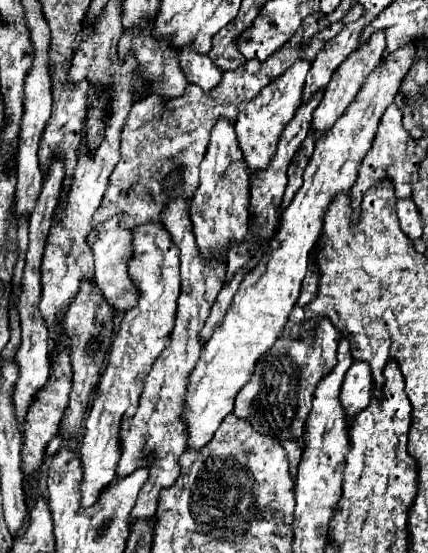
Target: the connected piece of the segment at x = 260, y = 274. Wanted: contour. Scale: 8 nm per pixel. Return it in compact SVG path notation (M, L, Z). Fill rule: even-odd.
M412 44L386 54L380 66L366 78L362 90L358 92L358 98L342 114L342 120L338 120L334 128L318 140L314 154L304 170L304 186L296 192L294 200L284 210L280 228L270 240L270 250L266 250L260 264L242 280L224 322L206 342L202 358L190 376L190 392L186 396L184 410L184 420L190 432L188 446L202 448L214 436L224 416L232 412L236 394L254 374L258 358L280 338L288 316L298 302L308 256L322 232L328 206L336 196L346 194L354 186L358 168L366 152L370 150L378 122L384 110L394 102L394 94L398 92L402 78L408 74L412 62Z

